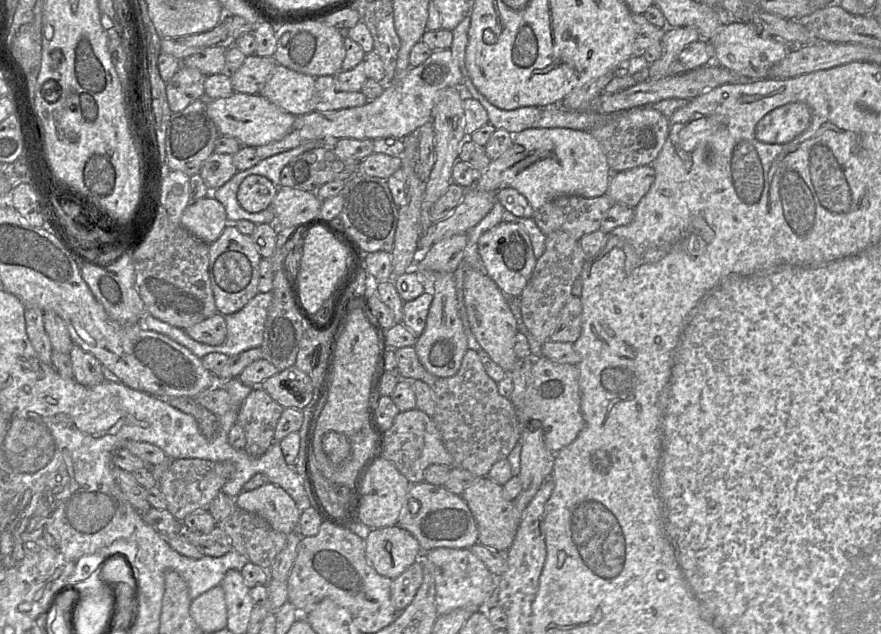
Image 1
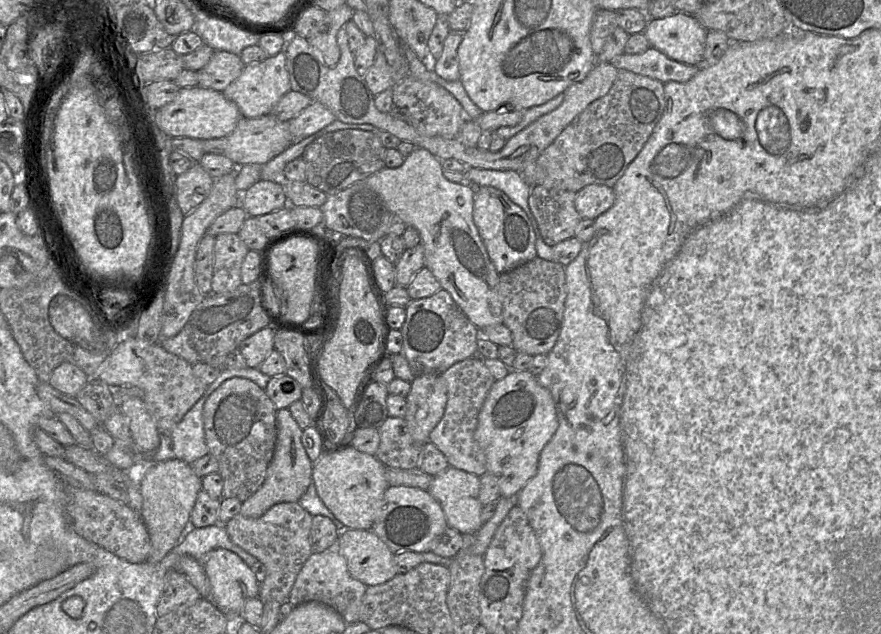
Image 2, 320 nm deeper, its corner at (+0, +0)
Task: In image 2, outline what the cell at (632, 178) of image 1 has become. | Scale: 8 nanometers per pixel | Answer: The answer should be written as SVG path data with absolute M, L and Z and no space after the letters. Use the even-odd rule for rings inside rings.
M589 184L576 192L575 208L581 218L597 218L608 210L615 201L612 187L601 184Z

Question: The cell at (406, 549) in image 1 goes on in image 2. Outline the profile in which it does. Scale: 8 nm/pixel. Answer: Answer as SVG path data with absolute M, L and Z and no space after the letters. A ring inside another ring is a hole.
M348 529L337 539L349 573L366 586L383 584L397 574L395 553L372 530Z

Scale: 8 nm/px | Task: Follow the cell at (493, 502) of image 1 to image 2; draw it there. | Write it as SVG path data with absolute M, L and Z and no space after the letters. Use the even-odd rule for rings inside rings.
M448 467L433 477L428 492L439 502L449 527L461 534L475 534L483 525L479 477Z

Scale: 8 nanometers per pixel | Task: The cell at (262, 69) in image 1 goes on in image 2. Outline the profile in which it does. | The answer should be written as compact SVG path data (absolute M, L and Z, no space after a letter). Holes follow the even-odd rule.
M215 51L208 64L197 71L198 86L223 92L241 75L244 67L245 64L239 55L226 51Z

